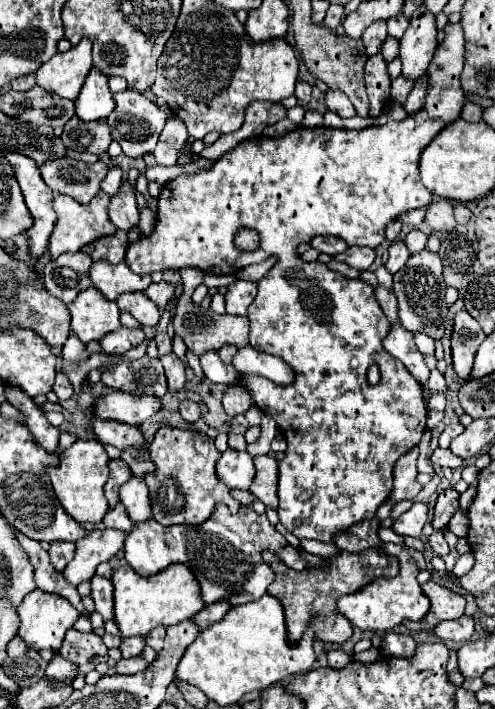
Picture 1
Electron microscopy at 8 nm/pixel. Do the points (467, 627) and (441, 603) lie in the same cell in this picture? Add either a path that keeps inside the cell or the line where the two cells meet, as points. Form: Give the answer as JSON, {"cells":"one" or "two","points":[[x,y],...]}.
{"cells":"two","points":[[432,632],[434,630],[434,627],[436,627],[438,623],[452,619],[459,619],[460,617],[463,617],[465,615]]}

